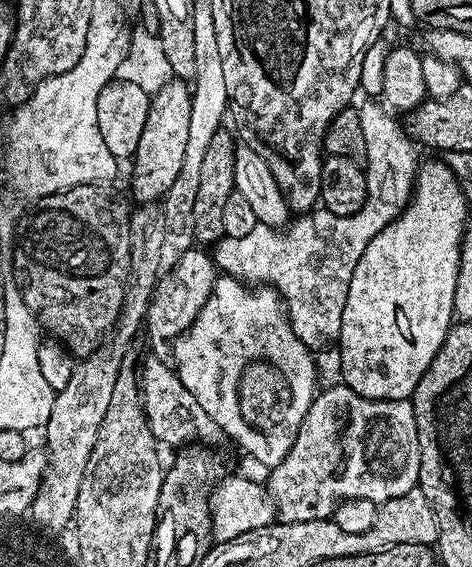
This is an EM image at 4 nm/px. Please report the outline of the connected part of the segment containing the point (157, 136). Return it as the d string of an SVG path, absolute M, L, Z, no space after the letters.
M175 78L159 93L151 96L149 118L145 120L145 130L141 130L141 142L137 142L137 150L130 165L131 172L135 175L131 180L131 196L136 205L162 201L169 186L173 186L177 173L181 171L185 146L189 143L191 94L192 89L184 81Z

